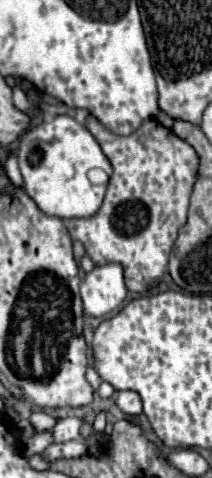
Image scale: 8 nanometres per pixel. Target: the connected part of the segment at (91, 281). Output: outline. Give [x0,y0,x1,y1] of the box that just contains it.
[81,264,127,318]

